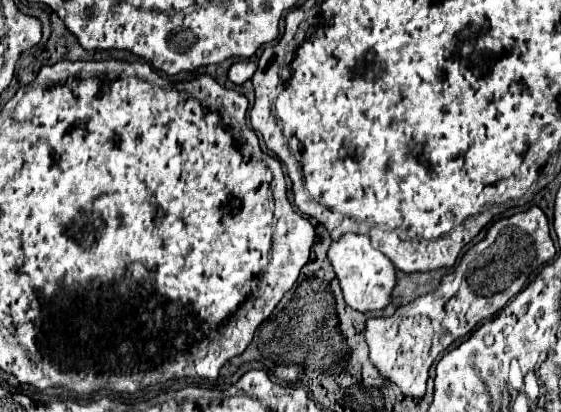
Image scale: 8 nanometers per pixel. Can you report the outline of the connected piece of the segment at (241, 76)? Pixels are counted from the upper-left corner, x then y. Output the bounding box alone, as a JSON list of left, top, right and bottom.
[227,60,257,84]

